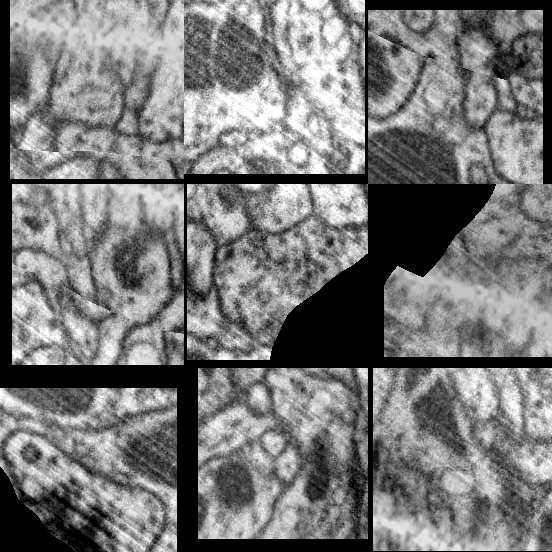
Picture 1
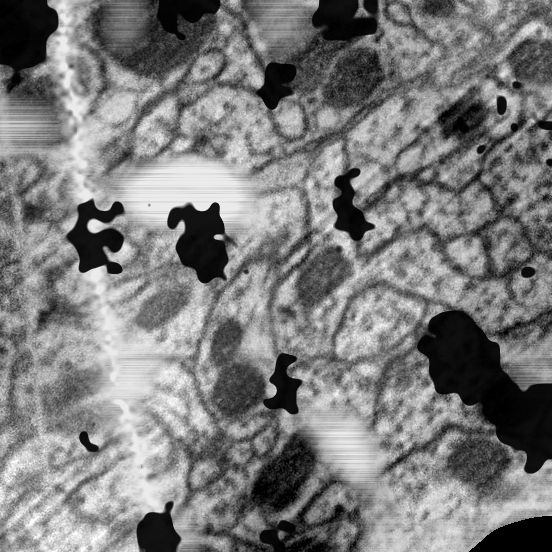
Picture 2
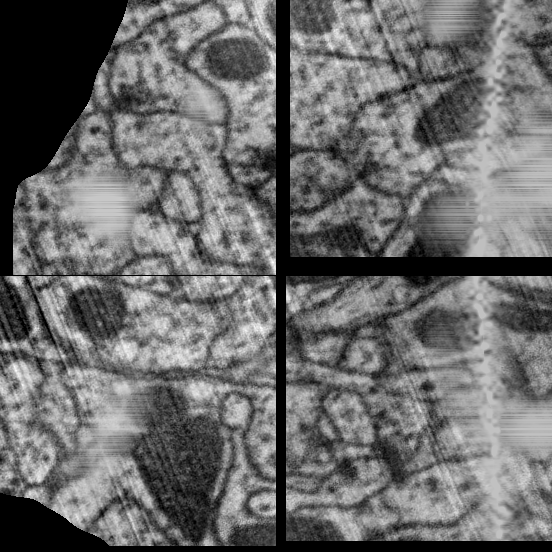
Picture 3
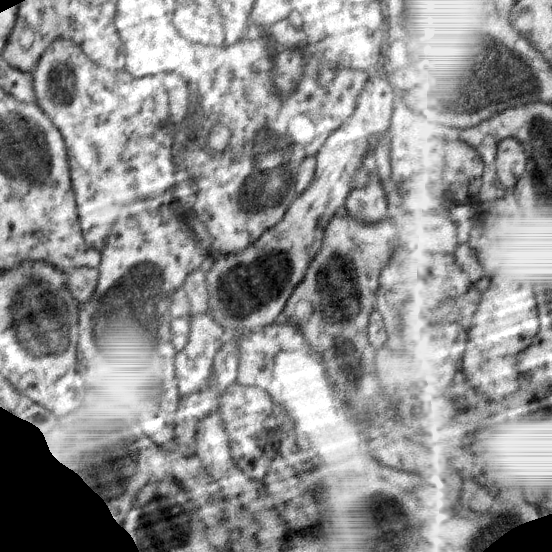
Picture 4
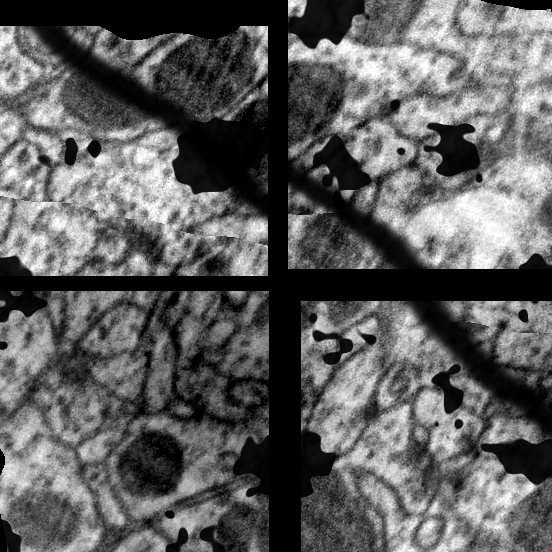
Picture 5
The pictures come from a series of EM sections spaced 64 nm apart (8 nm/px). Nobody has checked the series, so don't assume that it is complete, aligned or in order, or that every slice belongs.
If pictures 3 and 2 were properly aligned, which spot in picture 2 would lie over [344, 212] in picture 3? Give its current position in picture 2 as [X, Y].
[323, 325]

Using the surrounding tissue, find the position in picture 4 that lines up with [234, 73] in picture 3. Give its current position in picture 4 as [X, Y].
[74, 79]

